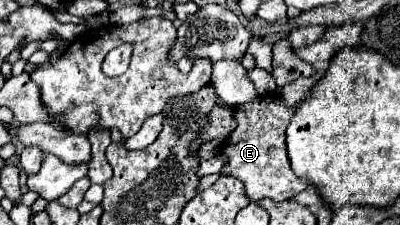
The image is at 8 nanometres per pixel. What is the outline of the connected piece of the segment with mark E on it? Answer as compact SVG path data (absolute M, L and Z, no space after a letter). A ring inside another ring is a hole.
M280 93L260 95L250 103L232 107L236 129L222 143L220 155L226 157L226 165L220 169L220 175L232 175L240 179L246 187L246 195L252 201L266 197L272 201L286 201L308 187L290 169L290 159L286 153L286 127L294 117L296 107L298 103L288 107Z

